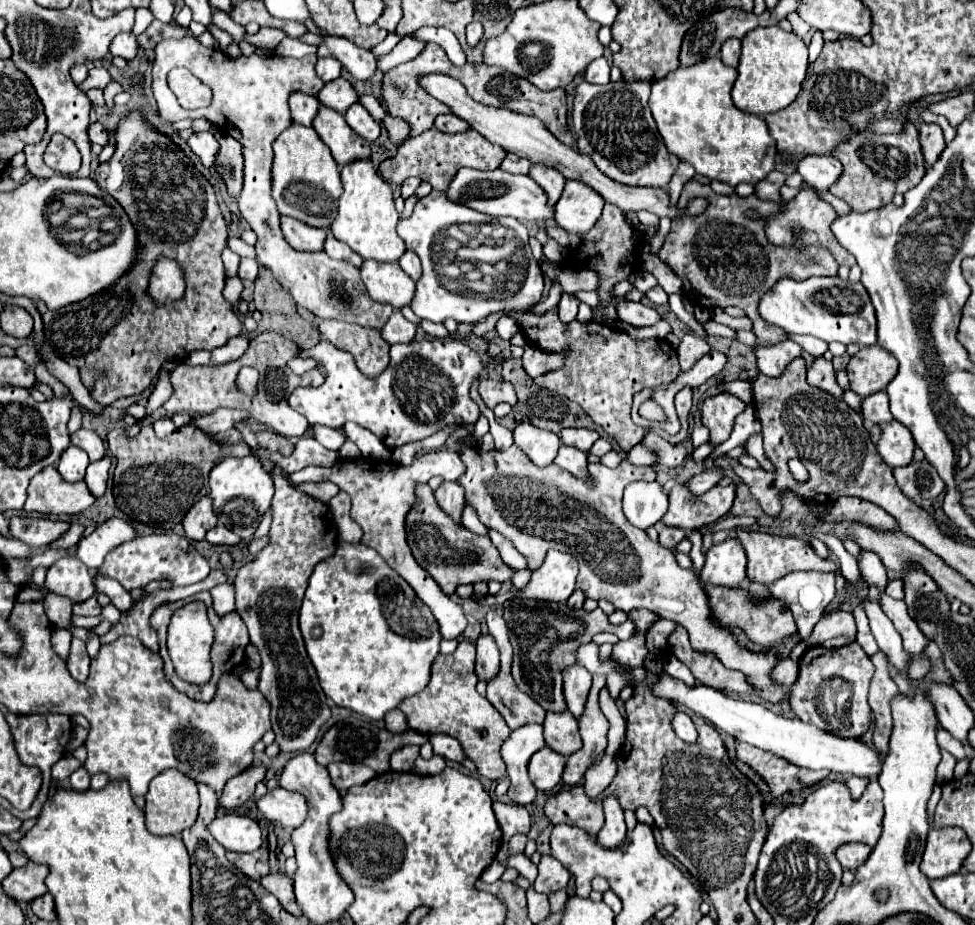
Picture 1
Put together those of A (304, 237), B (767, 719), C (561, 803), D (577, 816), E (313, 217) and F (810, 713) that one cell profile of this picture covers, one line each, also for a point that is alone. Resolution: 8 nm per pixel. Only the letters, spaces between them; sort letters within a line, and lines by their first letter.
A
B
C D
E
F

